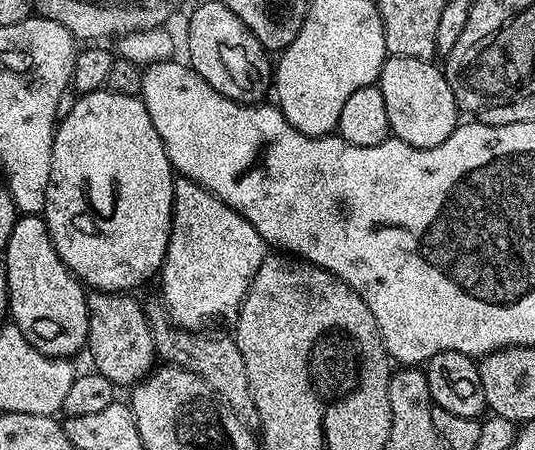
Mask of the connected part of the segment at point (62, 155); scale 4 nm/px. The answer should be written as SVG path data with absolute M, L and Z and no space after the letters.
M108 88L96 90L90 94L83 94L77 101L68 107L69 115L62 117L55 127L53 136L53 151L51 152L51 176L47 184L47 200L43 217L51 240L55 244L55 252L67 264L67 268L82 284L94 291L120 291L133 292L136 286L141 286L149 277L156 275L165 260L169 233L173 227L173 183L175 171L169 162L163 140L159 132L155 132L155 124L151 124L151 116L147 112L144 102L140 97L132 98L111 92Z

